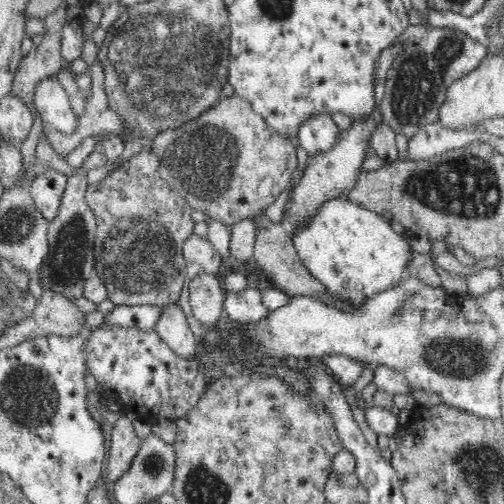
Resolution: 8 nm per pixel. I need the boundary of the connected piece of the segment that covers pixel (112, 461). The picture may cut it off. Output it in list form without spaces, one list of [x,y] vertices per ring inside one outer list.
[[[126,415],[120,416],[112,428],[112,442],[108,448],[108,464],[106,464],[106,474],[110,484],[114,484],[130,470],[138,450],[140,450],[142,440],[138,438],[132,420]]]

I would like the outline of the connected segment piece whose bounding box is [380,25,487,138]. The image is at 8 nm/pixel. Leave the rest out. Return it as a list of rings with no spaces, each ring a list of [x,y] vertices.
[[[410,25],[395,42],[405,49],[397,54],[386,75],[380,111],[395,133],[412,138],[427,124],[437,122],[437,109],[445,102],[448,87],[482,62],[487,55],[486,46],[460,30],[414,25]]]

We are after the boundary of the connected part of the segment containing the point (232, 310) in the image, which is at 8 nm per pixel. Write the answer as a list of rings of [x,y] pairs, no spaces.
[[[252,285],[239,292],[226,291],[223,305],[224,315],[238,325],[254,324],[270,312],[262,302],[261,291]]]

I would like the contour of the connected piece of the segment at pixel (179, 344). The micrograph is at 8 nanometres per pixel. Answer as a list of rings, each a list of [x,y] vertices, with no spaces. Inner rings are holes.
[[[177,303],[162,307],[162,314],[158,316],[154,330],[170,350],[185,355],[185,358],[190,358],[190,354],[196,354],[196,338],[190,329],[186,315]]]

